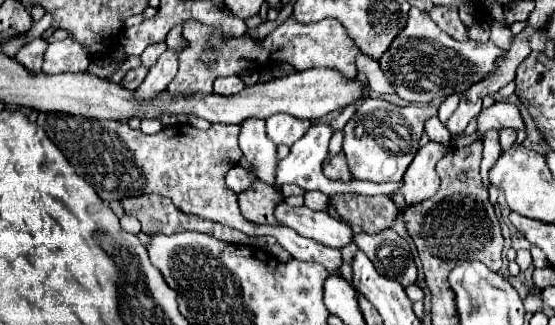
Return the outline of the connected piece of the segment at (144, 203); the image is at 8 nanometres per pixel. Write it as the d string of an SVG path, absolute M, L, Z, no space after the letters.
M159 195L151 197L129 197L121 201L123 209L127 215L133 215L141 223L141 231L151 235L151 233L165 233L173 235L183 229L195 229L209 233L217 239L223 239L227 243L253 243L253 237L247 237L245 233L239 233L237 229L223 227L219 223L205 221L201 217L191 217L187 213L181 213L171 201Z

